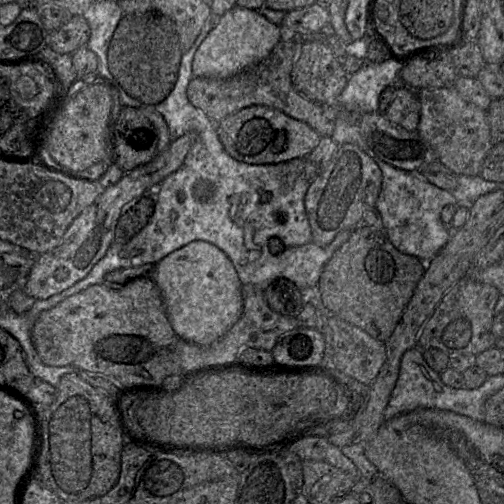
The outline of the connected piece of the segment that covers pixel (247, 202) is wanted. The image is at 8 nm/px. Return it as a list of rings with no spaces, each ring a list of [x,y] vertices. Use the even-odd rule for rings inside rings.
[[[213,12],[210,14],[193,46],[182,56],[174,89],[165,100],[156,106],[168,125],[172,141],[189,132],[195,132],[196,136],[182,167],[169,174],[155,188],[156,204],[148,223],[129,241],[113,242],[84,279],[59,294],[45,300],[36,300],[29,312],[40,313],[41,310],[42,312],[49,310],[89,286],[104,283],[105,275],[113,270],[156,264],[171,252],[197,240],[212,243],[221,249],[233,263],[242,284],[252,284],[264,291],[273,281],[285,278],[302,291],[305,303],[315,294],[324,266],[354,230],[341,231],[326,246],[318,246],[312,242],[311,227],[304,205],[305,194],[310,182],[306,179],[298,179],[292,188],[288,188],[282,183],[282,163],[248,164],[234,159],[225,151],[219,139],[218,122],[212,121],[201,109],[196,108],[189,101],[187,87],[194,77],[192,70],[194,56],[204,39],[217,26],[220,17]],[[271,238],[278,238],[284,244],[286,247],[284,252],[274,255],[269,251],[268,242]]]

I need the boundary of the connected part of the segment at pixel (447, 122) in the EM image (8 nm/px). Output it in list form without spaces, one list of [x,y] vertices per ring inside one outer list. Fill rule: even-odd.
[[[454,87],[423,88],[416,91],[420,101],[420,119],[416,132],[432,147],[438,160],[457,175],[479,176],[483,161],[493,147],[486,110],[465,100]]]

